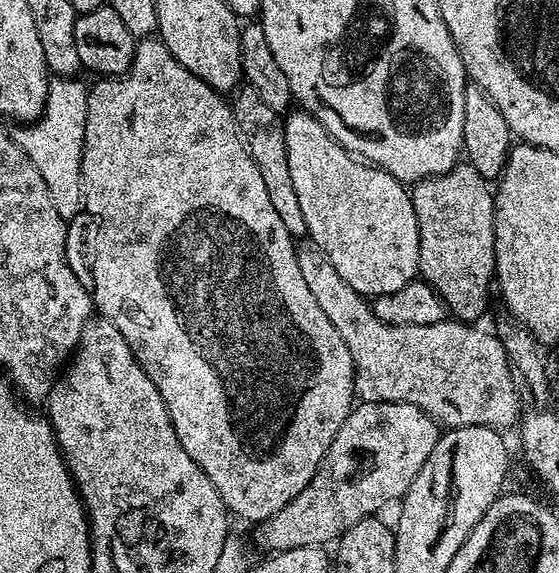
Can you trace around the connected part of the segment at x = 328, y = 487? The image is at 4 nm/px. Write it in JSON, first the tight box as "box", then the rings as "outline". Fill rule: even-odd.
{"box":[255,401,441,554],"outline":[[[360,401],[352,407],[309,484],[285,508],[256,525],[255,538],[267,552],[276,554],[297,547],[323,546],[329,541],[332,543],[353,524],[378,513],[379,509],[391,502],[398,503],[406,494],[417,472],[421,472],[421,464],[429,460],[429,452],[433,452],[437,444],[441,427],[413,404],[374,401]]]}

